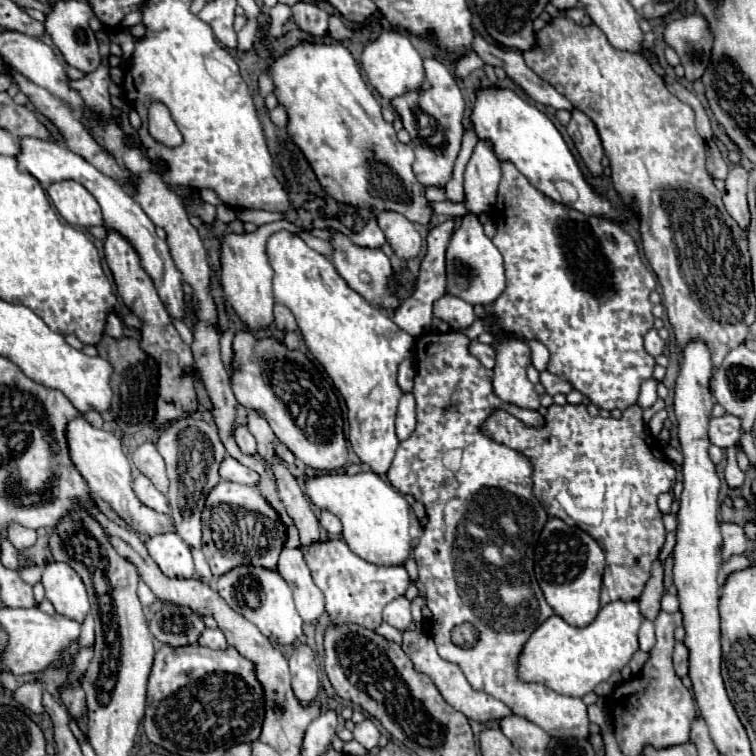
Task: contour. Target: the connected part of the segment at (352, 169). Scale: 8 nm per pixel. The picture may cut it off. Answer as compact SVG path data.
M303 40L285 54L273 58L273 62L269 64L269 76L275 84L275 96L279 104L285 108L289 116L287 136L299 146L309 166L313 168L321 188L329 196L333 196L337 202L353 204L359 208L379 208L399 212L407 216L411 222L419 224L429 222L433 210L425 198L425 186L419 184L413 174L415 152L411 146L401 144L397 140L393 126L383 120L379 102L365 84L351 52L341 42L337 46L337 44Z

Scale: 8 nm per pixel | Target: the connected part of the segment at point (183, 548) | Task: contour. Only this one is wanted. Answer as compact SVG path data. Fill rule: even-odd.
M175 532L157 534L147 540L147 550L161 572L169 578L191 578L195 574L191 548Z

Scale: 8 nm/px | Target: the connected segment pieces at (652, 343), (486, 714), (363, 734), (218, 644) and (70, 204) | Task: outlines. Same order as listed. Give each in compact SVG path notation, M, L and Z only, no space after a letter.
M655 328L645 334L645 350L647 350L653 358L657 358L659 354L663 354L663 346L665 346L665 342L659 338L659 334L657 334Z
M405 630L403 632L403 644L401 644L403 652L411 658L413 666L417 672L421 674L427 674L431 678L431 682L437 686L437 690L441 692L441 696L445 698L445 702L449 702L455 710L463 712L469 720L477 720L477 722L489 722L489 720L497 720L497 718L503 718L507 714L511 714L511 710L497 698L489 696L489 694L483 694L483 692L477 692L471 688L471 684L467 682L463 670L453 664L453 662L447 662L443 660L437 650L435 650L435 642L431 640L431 636L423 634L423 632L415 632L415 630Z
M363 720L363 722L357 724L355 730L353 730L353 738L355 738L359 744L363 744L367 750L371 750L371 748L377 746L379 736L381 736L381 734L379 734L379 730L375 728L375 724L373 724L371 720Z
M205 628L201 638L199 638L199 644L207 646L207 648L213 648L213 650L225 650L229 646L225 634L219 628Z
M63 180L53 182L47 188L49 198L53 200L59 214L73 226L95 226L103 224L103 216L99 210L99 204L95 198L87 192L85 186L81 186L75 180Z

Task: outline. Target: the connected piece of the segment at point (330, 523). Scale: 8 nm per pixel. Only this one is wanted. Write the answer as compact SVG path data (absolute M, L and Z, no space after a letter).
M321 512L319 522L321 522L321 526L327 530L327 534L331 534L331 536L339 536L339 534L341 534L341 522L339 522L333 514Z

